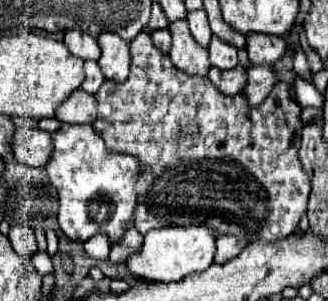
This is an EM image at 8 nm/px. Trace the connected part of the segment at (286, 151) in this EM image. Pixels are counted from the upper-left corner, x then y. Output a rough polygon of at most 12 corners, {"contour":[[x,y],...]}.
{"contour":[[150,33],[98,89],[142,161],[136,229],[280,241],[306,215],[302,107],[186,77]]}

